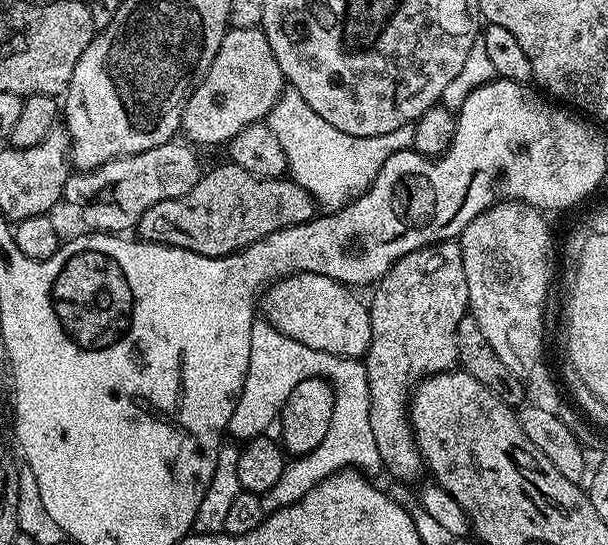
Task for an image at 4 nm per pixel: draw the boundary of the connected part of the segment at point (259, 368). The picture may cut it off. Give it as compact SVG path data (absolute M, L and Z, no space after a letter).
M267 321L253 322L250 333L250 365L246 381L242 385L242 393L234 405L232 423L252 423L259 417L260 391L287 393L294 385L302 385L302 381L311 379L324 379L332 387L334 417L330 417L330 430L326 432L326 437L322 437L322 445L318 445L318 449L310 457L296 457L285 462L282 477L278 477L276 484L260 496L262 509L266 513L286 509L302 501L302 497L306 497L310 489L338 471L359 469L368 477L381 474L378 445L374 445L374 429L370 429L370 385L363 362L310 349L310 345L302 345L302 341L286 337Z

